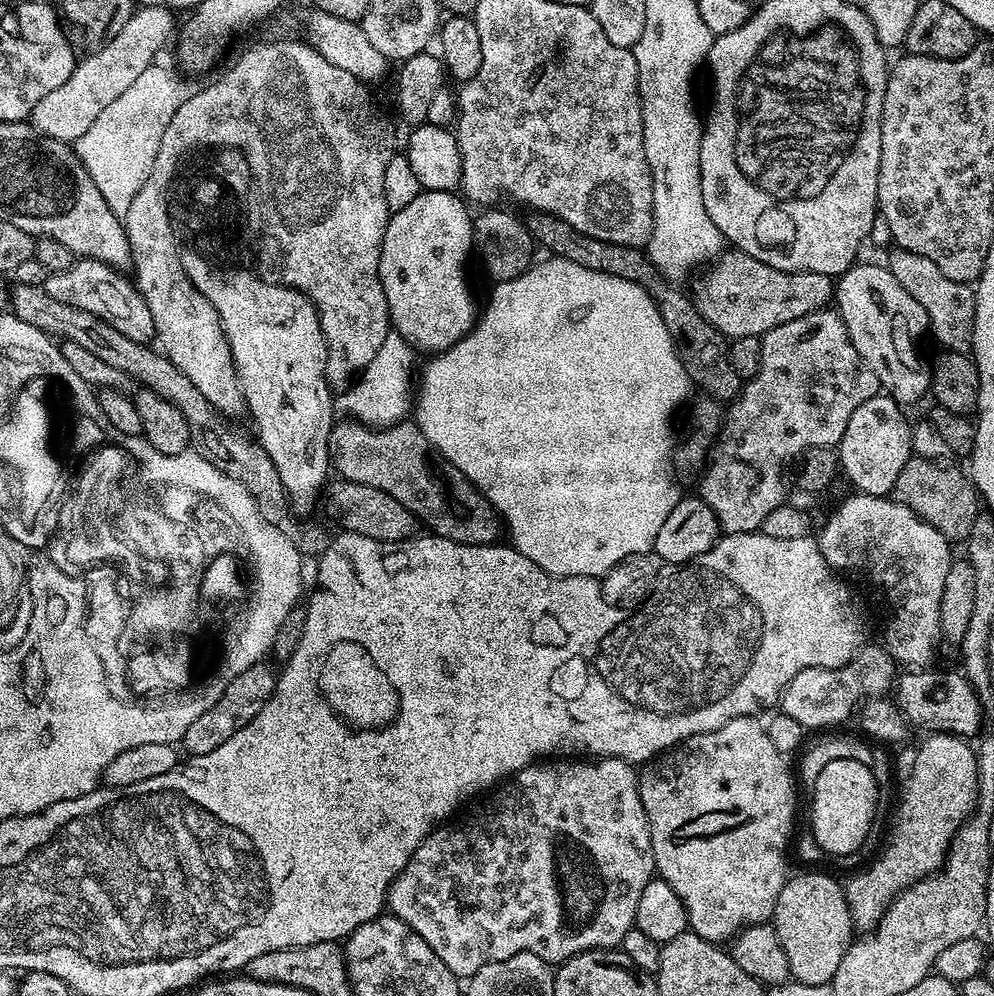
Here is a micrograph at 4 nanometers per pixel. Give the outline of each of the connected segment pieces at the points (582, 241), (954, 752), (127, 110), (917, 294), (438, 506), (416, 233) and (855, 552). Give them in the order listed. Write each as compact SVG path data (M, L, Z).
M532 210L527 213L526 227L532 234L533 241L544 248L549 248L553 257L570 262L578 262L578 266L586 266L586 270L598 270L602 274L614 274L627 280L634 280L643 284L652 301L656 304L658 314L666 326L666 330L672 339L672 346L676 350L676 356L682 362L689 381L698 386L701 393L721 402L731 402L740 395L742 378L738 370L728 361L729 341L717 328L710 326L706 318L700 312L697 301L692 300L676 288L675 283L669 282L662 275L659 267L652 264L643 256L641 249L635 244L619 244L618 242L606 242L602 238L590 238L590 234L581 234L574 230L562 218L552 216L549 212Z
M933 732L925 737L920 748L915 749L913 768L902 784L904 797L900 800L892 841L865 872L844 884L844 897L857 929L875 928L884 911L905 888L940 871L954 834L976 809L978 766L973 745L951 732Z
M160 62L149 64L119 98L114 98L114 102L110 102L110 106L106 106L106 110L102 110L102 114L94 118L90 130L86 130L86 134L82 134L82 138L75 141L76 154L84 163L84 169L90 174L90 178L94 178L94 186L102 190L102 198L106 198L110 210L114 210L121 218L126 214L126 210L130 210L130 202L134 202L134 194L142 190L150 170L154 170L154 158L158 158L158 146L162 142L166 126L170 126L170 118L178 114L178 106L182 106L183 100L188 99L190 95L190 88L180 84L186 79L185 73L180 70L176 72L175 76L172 76L171 70L163 68Z
M893 247L892 253L886 259L886 266L894 278L898 278L898 286L926 310L926 318L930 329L930 336L940 343L939 347L953 352L965 351L966 341L970 336L972 326L972 305L974 292L968 284L954 282L954 278L946 278L930 258L922 258L922 254L905 252L904 249Z
M353 418L333 423L328 455L341 477L374 486L410 510L429 533L470 546L494 544L501 539L502 521L488 499L453 464L448 463L411 419L388 427L371 427Z
M421 191L418 198L414 198L414 202L410 202L410 206L406 206L402 210L392 212L388 217L388 225L384 231L382 238L382 246L380 247L380 281L382 282L382 290L386 294L386 302L388 303L388 319L391 327L405 339L408 345L413 349L428 352L427 354L435 354L444 352L450 345L456 344L465 334L474 326L474 312L472 316L472 292L468 289L468 276L464 273L464 263L468 260L468 252L474 248L474 220L470 215L468 217L469 205L456 192L429 192Z
M852 494L849 500L844 500L832 512L832 517L824 524L824 529L818 535L818 543L820 545L820 553L822 558L826 558L828 565L837 573L845 574L849 572L852 576L861 576L866 583L872 588L880 591L880 596L884 599L884 608L888 613L884 616L884 639L882 645L900 666L924 666L928 660L928 655L932 652L932 635L938 632L938 617L940 614L940 603L942 602L942 586L946 586L946 570L950 570L954 559L954 553L948 549L949 537L945 533L939 532L930 522L926 522L922 518L918 518L918 514L914 514L914 510L910 510L906 505L900 503L895 498L888 496L866 496L863 494Z

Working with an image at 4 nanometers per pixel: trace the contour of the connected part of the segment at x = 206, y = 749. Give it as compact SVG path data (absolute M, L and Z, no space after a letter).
M268 662L252 664L246 670L242 670L237 677L234 677L225 692L214 706L210 706L204 714L199 715L190 726L186 728L185 736L182 741L182 747L188 751L189 757L210 754L210 750L218 750L226 738L230 738L238 730L242 730L250 723L255 716L262 710L262 706L276 691L277 673L272 672Z

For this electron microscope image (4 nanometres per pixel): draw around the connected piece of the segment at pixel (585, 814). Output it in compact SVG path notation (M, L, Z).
M556 758L551 762L533 762L529 764L528 767L523 768L521 772L516 773L516 775L511 777L507 782L501 783L499 787L491 793L491 796L492 800L486 801L481 808L474 809L469 816L464 816L461 820L453 819L451 822L445 822L429 832L427 838L418 846L418 850L414 850L414 854L410 858L408 865L392 879L392 885L388 888L388 899L386 901L387 911L391 913L391 915L397 916L402 922L406 922L406 926L410 926L414 929L426 942L426 946L430 946L430 950L434 950L434 954L438 954L438 958L442 958L442 962L446 962L448 969L458 978L471 978L478 970L482 970L482 966L486 966L490 962L505 960L519 952L529 952L549 962L563 962L569 960L572 956L577 956L580 952L589 952L591 948L615 949L617 946L623 945L624 935L630 931L636 923L638 898L642 898L642 890L646 890L646 886L654 878L654 873L656 872L654 850L652 849L652 839L650 838L650 826L646 818L646 810L642 806L637 769L629 764L628 761L617 760L615 758L596 758L591 762L584 758Z

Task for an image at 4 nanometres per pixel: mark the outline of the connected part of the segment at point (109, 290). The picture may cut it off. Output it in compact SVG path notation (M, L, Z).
M76 258L66 270L49 272L42 287L48 291L50 298L58 298L70 306L78 306L78 310L90 310L90 314L110 322L110 326L114 326L114 330L122 330L126 338L134 342L152 344L156 340L156 331L154 317L150 315L150 306L146 306L135 283L124 276L127 275L121 269L111 268L101 260Z

